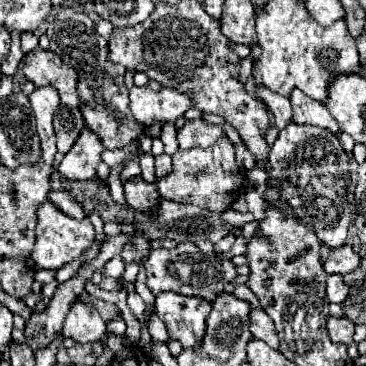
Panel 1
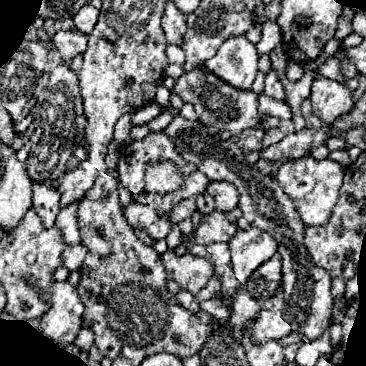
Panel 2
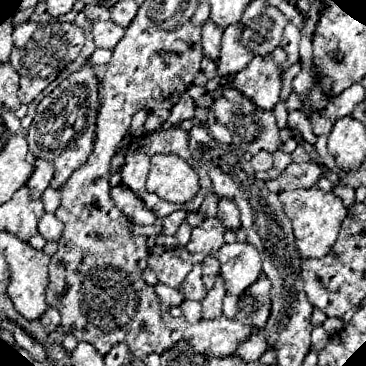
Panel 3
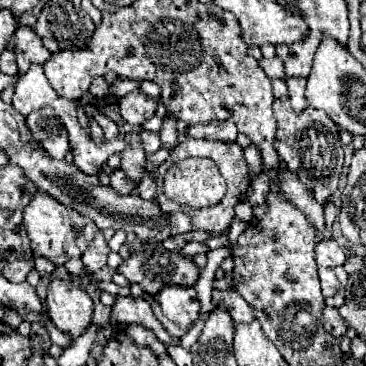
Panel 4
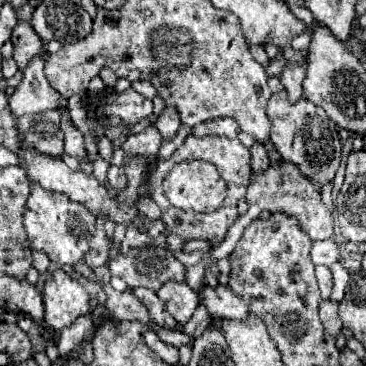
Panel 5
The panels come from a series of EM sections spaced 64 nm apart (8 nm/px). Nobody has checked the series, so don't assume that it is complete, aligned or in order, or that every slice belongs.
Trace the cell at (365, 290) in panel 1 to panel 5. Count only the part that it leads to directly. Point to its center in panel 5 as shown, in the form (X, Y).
(363, 311)

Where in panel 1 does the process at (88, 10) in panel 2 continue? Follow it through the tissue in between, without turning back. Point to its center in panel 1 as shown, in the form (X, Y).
(337, 288)

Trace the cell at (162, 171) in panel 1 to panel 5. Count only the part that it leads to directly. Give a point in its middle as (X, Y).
(168, 123)

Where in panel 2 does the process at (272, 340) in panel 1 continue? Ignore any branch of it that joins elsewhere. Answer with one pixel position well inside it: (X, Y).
(173, 22)

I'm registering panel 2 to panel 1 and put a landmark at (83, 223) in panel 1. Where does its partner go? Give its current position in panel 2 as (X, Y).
(285, 186)

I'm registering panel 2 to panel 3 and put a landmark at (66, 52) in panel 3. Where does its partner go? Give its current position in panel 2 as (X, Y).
(38, 72)

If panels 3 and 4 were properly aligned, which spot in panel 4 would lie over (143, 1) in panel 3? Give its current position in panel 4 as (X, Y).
(324, 305)

